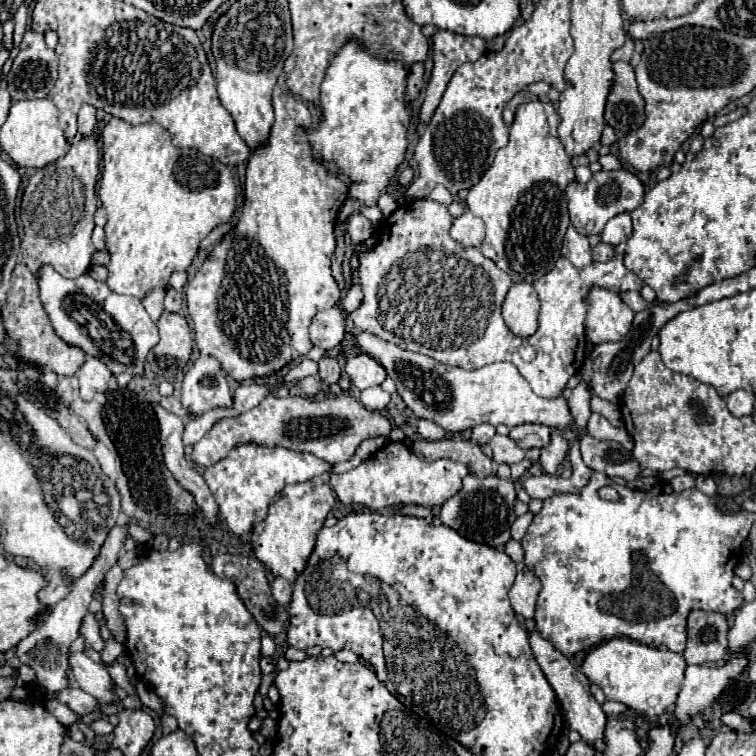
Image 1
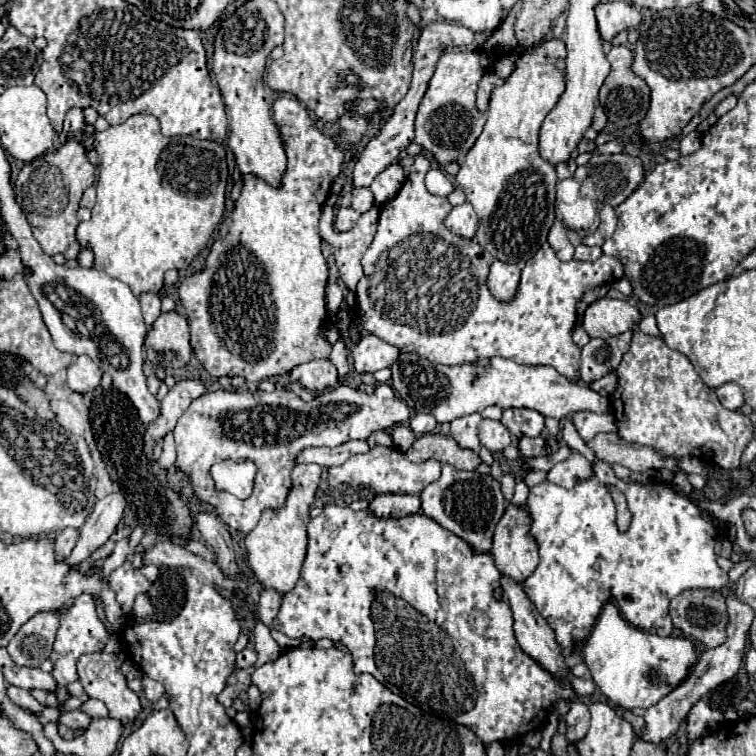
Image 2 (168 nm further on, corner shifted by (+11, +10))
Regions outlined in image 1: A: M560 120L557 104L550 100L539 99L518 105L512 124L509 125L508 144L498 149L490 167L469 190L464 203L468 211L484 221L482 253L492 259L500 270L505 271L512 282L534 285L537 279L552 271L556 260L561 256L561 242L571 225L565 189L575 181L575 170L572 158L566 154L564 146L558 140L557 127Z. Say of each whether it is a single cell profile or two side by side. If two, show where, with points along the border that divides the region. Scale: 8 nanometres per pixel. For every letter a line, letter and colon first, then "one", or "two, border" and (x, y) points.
A: one

